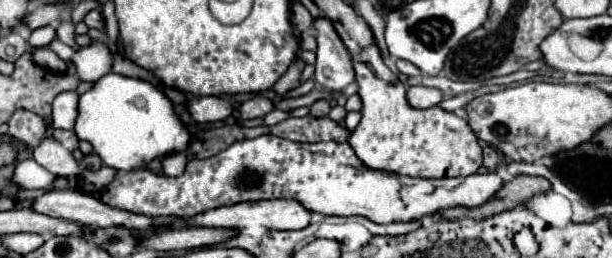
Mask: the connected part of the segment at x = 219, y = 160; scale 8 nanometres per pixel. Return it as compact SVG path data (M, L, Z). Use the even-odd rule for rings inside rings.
M258 136L254 140L234 142L230 148L222 150L214 158L196 160L192 158L186 164L186 170L178 178L152 174L150 170L136 170L136 172L118 172L116 178L102 190L100 200L108 206L134 210L138 214L162 214L162 216L176 216L176 218L190 218L196 214L204 214L208 210L220 206L232 206L240 202L258 202L258 200L272 200L272 198L294 198L302 202L308 210L328 214L328 216L364 216L376 224L392 224L392 222L412 222L420 220L422 216L432 216L446 208L466 206L478 208L492 200L496 192L504 186L504 180L496 172L488 174L472 174L472 176L458 176L458 178L410 178L400 174L390 174L382 170L372 170L360 162L348 142L316 142L316 144L296 144L278 136Z

